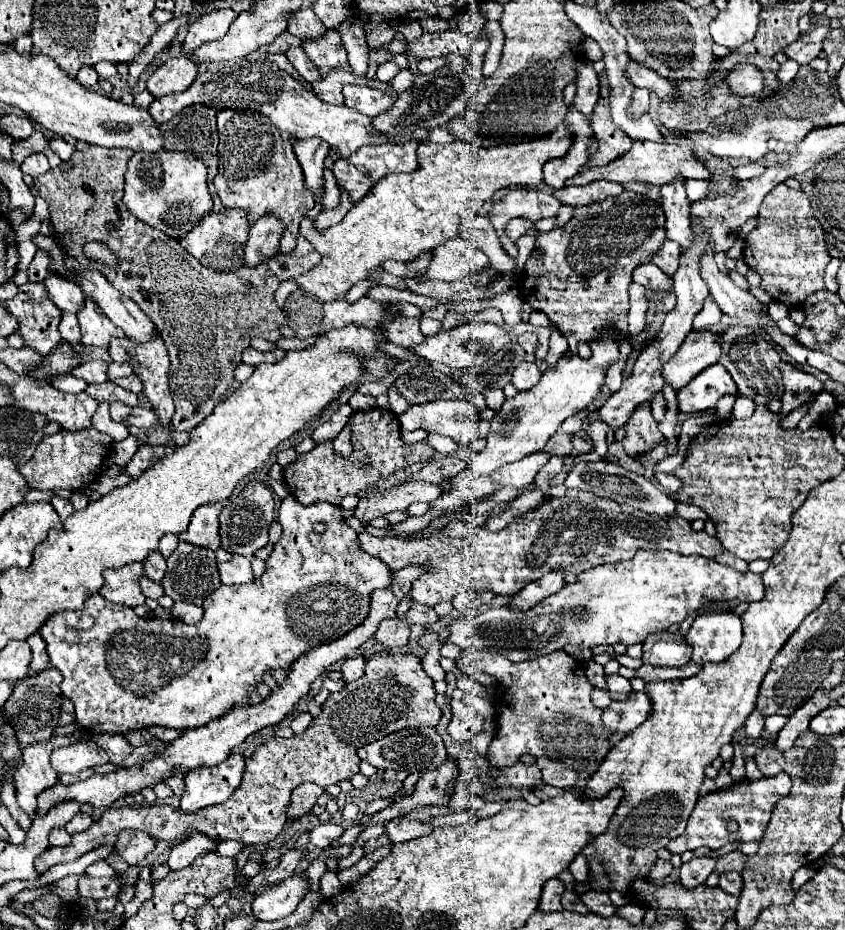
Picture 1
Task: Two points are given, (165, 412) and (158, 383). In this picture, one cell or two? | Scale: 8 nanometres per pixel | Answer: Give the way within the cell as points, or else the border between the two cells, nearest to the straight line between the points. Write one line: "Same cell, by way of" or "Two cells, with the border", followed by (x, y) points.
Same cell, by way of (166, 399)

